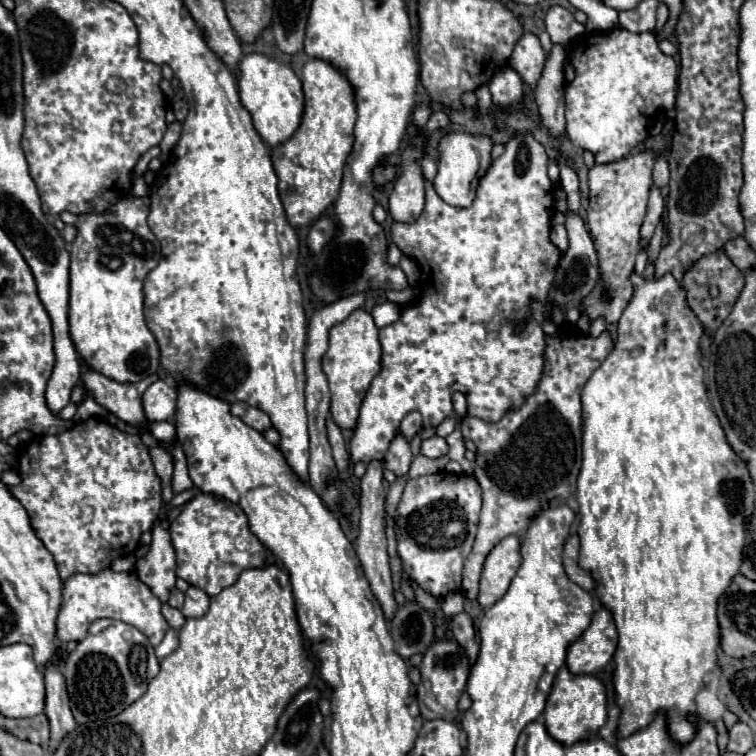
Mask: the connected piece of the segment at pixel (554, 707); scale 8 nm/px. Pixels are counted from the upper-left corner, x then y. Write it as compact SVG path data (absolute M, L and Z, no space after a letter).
M560 667L554 685L550 689L546 709L544 709L544 725L548 733L564 743L572 745L594 735L606 723L606 687L594 675L574 675L568 667Z

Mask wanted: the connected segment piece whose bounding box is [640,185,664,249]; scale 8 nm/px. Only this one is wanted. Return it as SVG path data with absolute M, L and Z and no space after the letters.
M652 185L650 189L650 197L648 197L648 207L646 207L646 217L644 217L644 223L642 223L642 229L640 229L640 245L642 249L646 247L646 243L650 241L658 221L662 219L662 211L664 211L664 199L662 199L662 193L656 185Z

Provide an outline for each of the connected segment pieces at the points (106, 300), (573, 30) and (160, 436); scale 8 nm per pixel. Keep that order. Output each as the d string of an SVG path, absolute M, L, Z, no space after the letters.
M124 197L108 213L102 215L72 215L60 213L58 217L64 223L70 223L78 229L78 237L70 249L70 337L72 343L88 365L88 369L118 381L118 383L138 383L148 375L154 375L160 367L160 351L156 337L144 321L144 279L160 261L160 243L150 231L146 217L150 213L148 197Z
M554 5L554 7L548 9L548 13L544 17L544 23L546 23L546 31L552 37L552 43L568 45L574 39L584 35L584 25L576 23L574 15L560 5Z
M150 422L147 429L158 441L171 442L176 437L174 425L168 422Z

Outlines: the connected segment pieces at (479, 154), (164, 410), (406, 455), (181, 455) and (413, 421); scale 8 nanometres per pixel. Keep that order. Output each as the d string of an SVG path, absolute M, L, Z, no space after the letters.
M446 133L438 143L438 175L434 179L436 193L454 207L470 207L474 201L474 191L478 178L485 175L492 163L491 151L493 143L486 135L470 135L470 133Z
M160 379L146 389L142 403L148 421L170 421L176 413L176 389Z
M396 435L396 439L390 443L390 449L384 457L384 467L390 469L396 477L402 477L408 473L412 463L412 453L410 453L410 443L402 441L402 437Z
M176 443L171 452L174 461L174 471L172 477L173 492L183 492L193 486L192 480L189 477L186 456L182 448Z
M408 413L402 423L400 423L400 435L408 441L412 441L416 437L416 433L420 431L422 425L422 417L418 417L418 413Z

